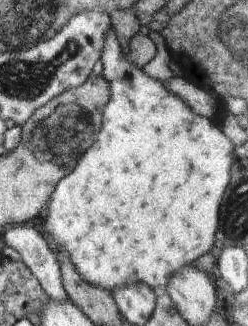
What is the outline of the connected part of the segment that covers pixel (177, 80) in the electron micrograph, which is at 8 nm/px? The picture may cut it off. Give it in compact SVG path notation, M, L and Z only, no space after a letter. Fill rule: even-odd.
M173 76L163 86L169 92L173 92L177 98L181 98L195 114L211 119L216 113L219 113L216 110L217 104L220 103L218 98L184 77Z

